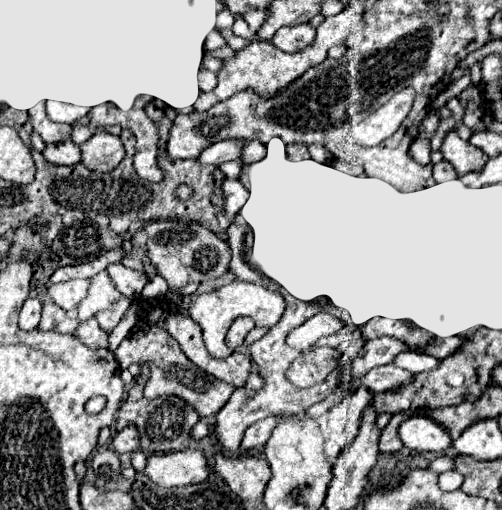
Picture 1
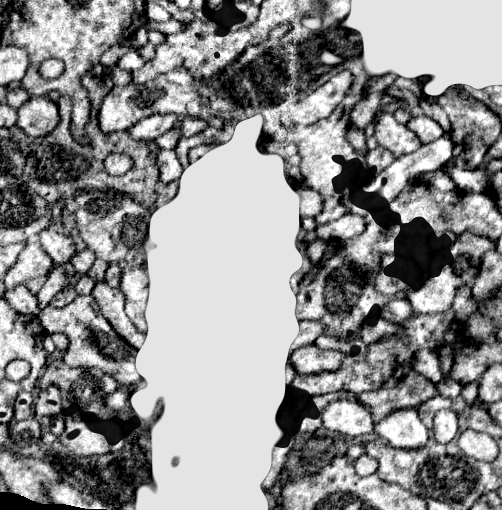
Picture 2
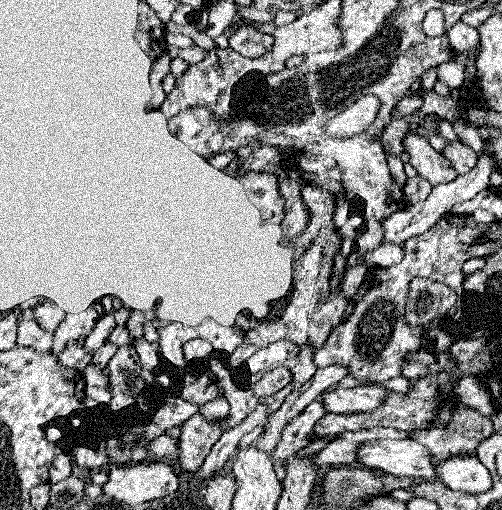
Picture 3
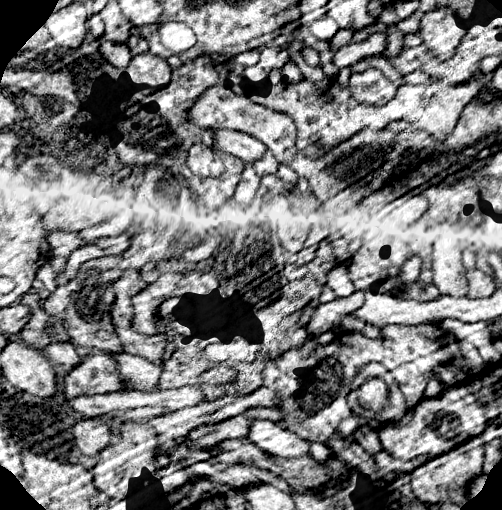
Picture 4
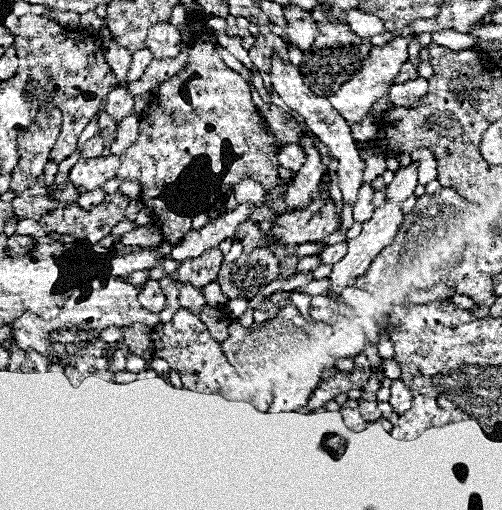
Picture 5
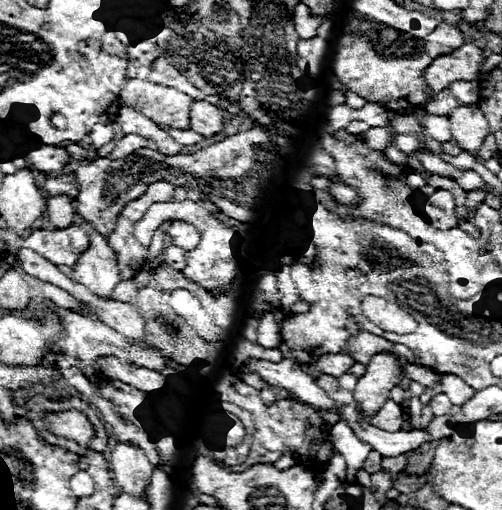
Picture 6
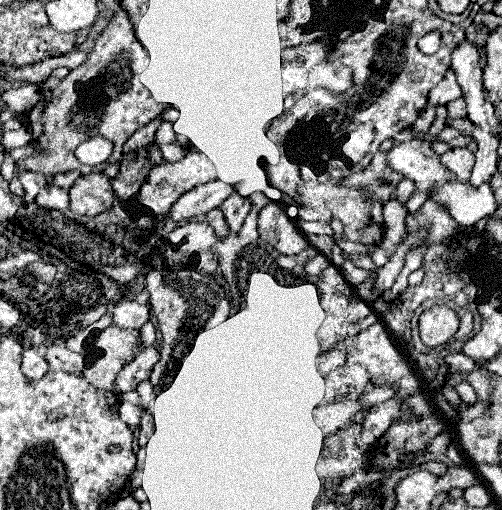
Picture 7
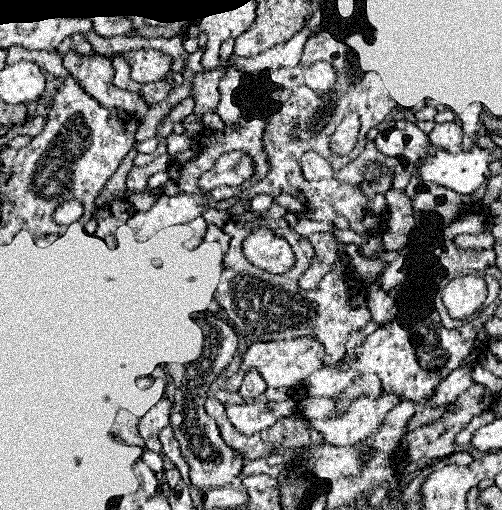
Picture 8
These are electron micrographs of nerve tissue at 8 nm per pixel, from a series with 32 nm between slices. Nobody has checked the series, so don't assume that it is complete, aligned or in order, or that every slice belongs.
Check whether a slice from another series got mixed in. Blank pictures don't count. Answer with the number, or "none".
5

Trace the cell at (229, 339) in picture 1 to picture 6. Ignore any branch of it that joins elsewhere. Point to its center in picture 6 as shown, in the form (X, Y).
(182, 235)

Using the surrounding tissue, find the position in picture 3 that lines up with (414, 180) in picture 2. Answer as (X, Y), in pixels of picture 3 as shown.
(450, 212)

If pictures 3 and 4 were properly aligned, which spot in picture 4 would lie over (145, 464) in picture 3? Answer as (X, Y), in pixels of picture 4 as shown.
(38, 359)

